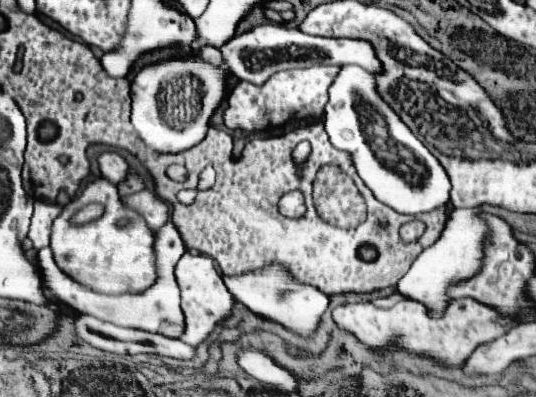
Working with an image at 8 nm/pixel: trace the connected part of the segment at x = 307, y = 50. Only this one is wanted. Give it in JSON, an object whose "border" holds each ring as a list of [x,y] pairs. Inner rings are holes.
{"border":[[[260,25],[248,33],[236,35],[222,49],[224,59],[230,63],[232,73],[248,83],[262,85],[270,75],[282,69],[294,67],[312,67],[312,65],[360,65],[372,75],[382,73],[382,61],[376,57],[374,47],[368,41],[360,39],[326,39],[302,33],[298,29],[288,29],[280,25]]]}

